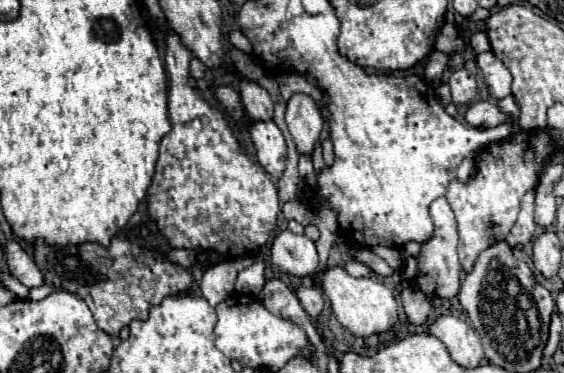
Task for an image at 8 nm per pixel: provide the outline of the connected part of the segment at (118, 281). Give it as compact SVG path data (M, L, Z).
M118 236L106 248L96 242L48 246L38 238L34 240L34 262L48 284L80 296L88 304L96 326L112 338L130 322L146 320L152 304L160 304L166 296L184 292L192 284L190 274L170 264L164 254L142 252L138 246L134 254L132 242Z

